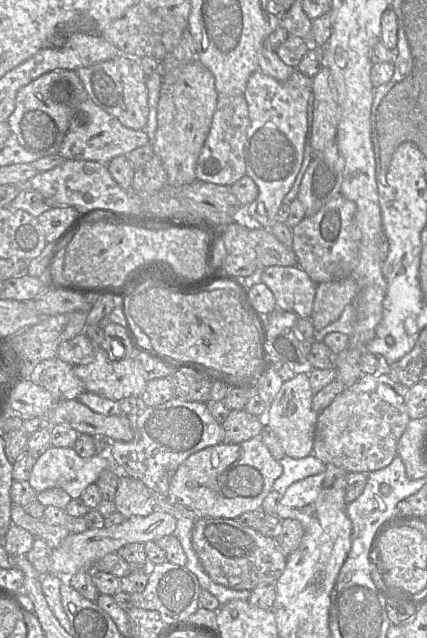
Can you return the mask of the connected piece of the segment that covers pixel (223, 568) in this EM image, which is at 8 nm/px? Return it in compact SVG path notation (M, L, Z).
M199 518L192 530L192 544L208 576L215 583L234 590L251 591L260 585L275 584L286 567L287 557L276 538L265 536L236 519Z

